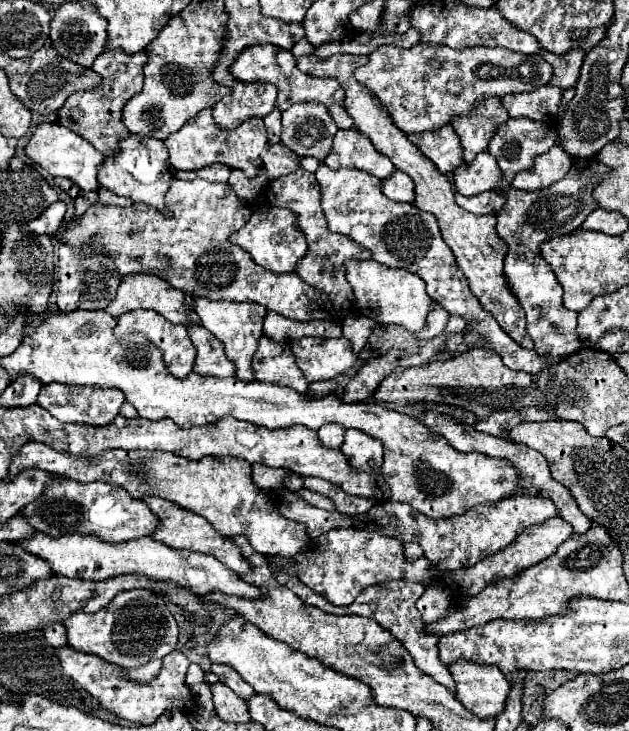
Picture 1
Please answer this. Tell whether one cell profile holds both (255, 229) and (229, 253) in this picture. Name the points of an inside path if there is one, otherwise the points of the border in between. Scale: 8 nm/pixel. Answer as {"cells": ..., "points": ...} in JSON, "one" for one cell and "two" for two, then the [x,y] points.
{"cells":"two","points":[[253,208],[252,215],[248,222],[246,222],[246,225],[230,236],[230,242],[244,248],[247,253],[250,253],[256,264],[269,271]]}

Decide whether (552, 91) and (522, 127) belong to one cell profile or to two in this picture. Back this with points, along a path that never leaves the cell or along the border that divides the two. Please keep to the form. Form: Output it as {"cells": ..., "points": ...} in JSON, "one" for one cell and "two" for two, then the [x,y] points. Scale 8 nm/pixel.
{"cells":"two","points":[[511,117],[529,118],[530,120],[535,120],[536,122],[556,123]]}

